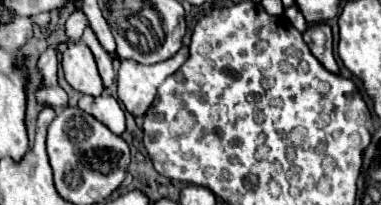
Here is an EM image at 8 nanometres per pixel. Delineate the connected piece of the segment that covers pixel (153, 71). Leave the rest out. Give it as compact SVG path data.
M182 45L182 49L174 57L154 65L142 65L132 59L122 61L118 69L118 97L124 103L126 111L130 111L134 117L144 115L156 97L158 85L186 59L188 45Z

